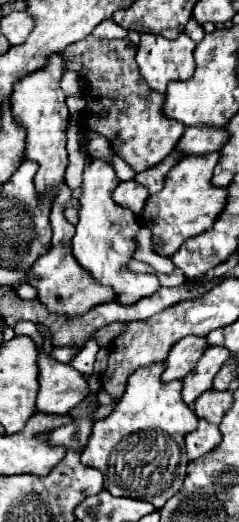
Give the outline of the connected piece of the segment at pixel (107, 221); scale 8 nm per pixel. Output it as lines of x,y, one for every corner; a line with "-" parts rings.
87,158
81,186
83,196
79,198
79,224
73,236
73,256
79,266
83,266
95,278
95,282
111,286
115,290
115,302
119,302
121,306
129,306
141,298
153,296
161,288
161,282
157,274
137,274
129,270
129,262
133,260
133,252
137,248
135,236
141,226
131,210
121,210
121,206
112,199
113,190
119,186
119,182
121,180
115,176
113,168
107,162

